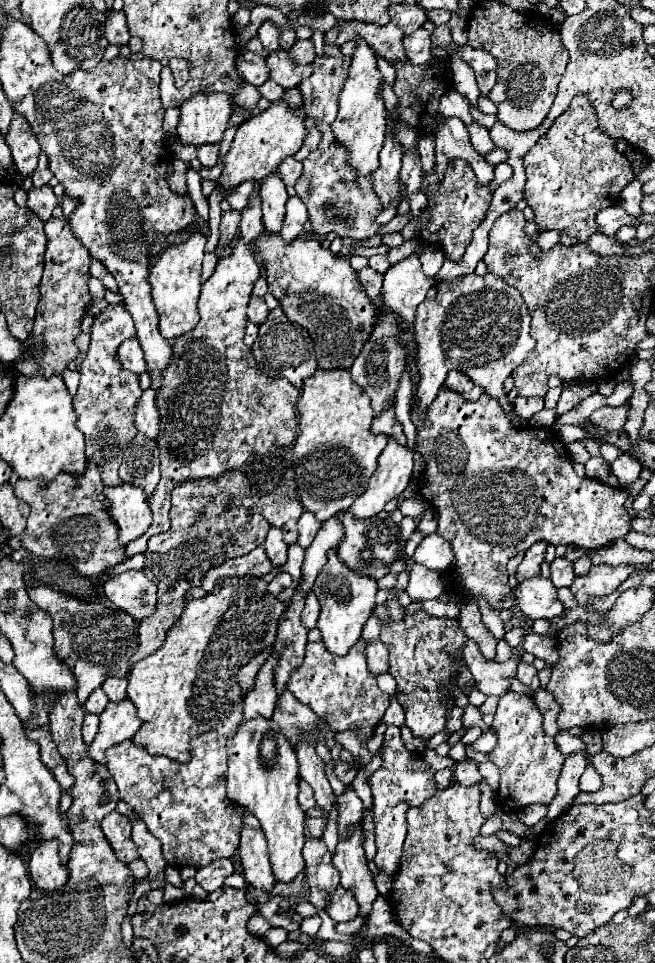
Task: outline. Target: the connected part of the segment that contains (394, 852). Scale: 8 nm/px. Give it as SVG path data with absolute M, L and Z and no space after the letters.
M389 726L383 742L383 764L369 778L373 794L373 812L375 812L375 836L377 836L377 854L375 864L379 870L393 874L399 866L401 846L407 834L407 810L423 804L437 792L435 774L427 768L427 764L415 754L409 752L403 742L397 726Z

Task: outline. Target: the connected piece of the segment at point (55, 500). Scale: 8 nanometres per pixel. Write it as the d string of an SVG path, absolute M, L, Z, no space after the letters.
M87 460L85 474L59 474L47 488L39 488L35 480L17 480L15 494L31 506L23 546L43 558L69 562L83 576L97 576L103 570L125 562L125 546L119 544L119 528L105 508L103 482L97 464Z

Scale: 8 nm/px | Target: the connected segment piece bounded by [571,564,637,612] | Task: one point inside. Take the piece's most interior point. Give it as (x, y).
(602, 579)

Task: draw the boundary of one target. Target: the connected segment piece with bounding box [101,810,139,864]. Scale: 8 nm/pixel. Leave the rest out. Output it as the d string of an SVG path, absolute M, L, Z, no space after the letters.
M113 810L111 814L107 814L103 818L101 828L103 828L107 840L111 842L111 848L115 852L115 856L123 864L129 864L131 860L139 858L137 848L135 848L135 844L131 840L131 822L125 816L121 816L119 812Z

